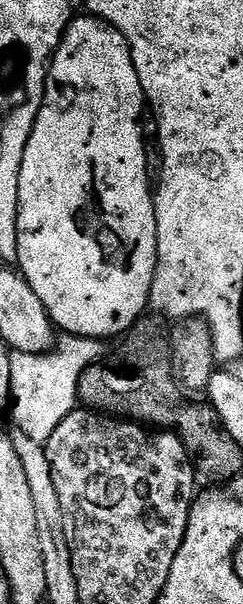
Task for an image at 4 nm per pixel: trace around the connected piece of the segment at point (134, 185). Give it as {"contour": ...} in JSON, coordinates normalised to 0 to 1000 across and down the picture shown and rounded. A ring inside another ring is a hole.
{"contour":[[[300,26],[280,50],[247,68],[247,76],[214,89],[198,111],[198,136],[181,141],[173,177],[148,192],[107,250],[91,257],[91,283],[74,290],[74,429],[66,439],[86,459],[123,469],[140,488],[173,495],[202,528],[235,546],[300,558],[391,558],[399,561],[490,560],[543,543],[572,525],[597,523],[617,500],[609,490],[642,454],[650,422],[650,376],[642,374],[642,334],[634,313],[609,290],[609,248],[593,233],[593,214],[576,209],[576,192],[601,187],[601,169],[568,118],[519,65],[453,38],[416,28]]]}

